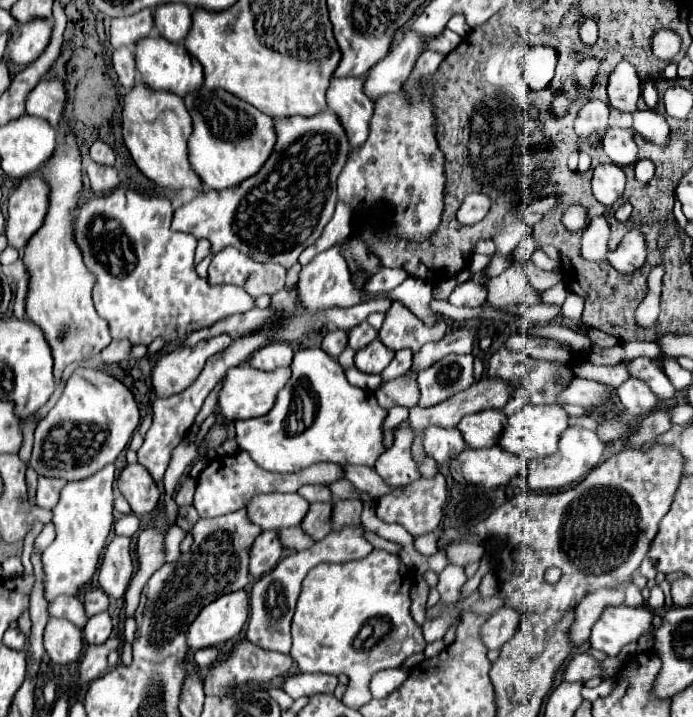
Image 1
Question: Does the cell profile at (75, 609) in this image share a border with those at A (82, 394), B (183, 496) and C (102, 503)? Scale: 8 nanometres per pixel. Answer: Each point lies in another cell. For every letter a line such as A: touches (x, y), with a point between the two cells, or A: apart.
A: apart
B: apart
C: touches (62, 594)

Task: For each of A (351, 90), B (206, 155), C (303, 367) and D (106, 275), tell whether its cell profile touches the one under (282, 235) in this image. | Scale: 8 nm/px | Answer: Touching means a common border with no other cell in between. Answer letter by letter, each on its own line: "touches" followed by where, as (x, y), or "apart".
A: touches (341, 126)
B: touches (258, 170)
C: apart
D: touches (178, 230)

